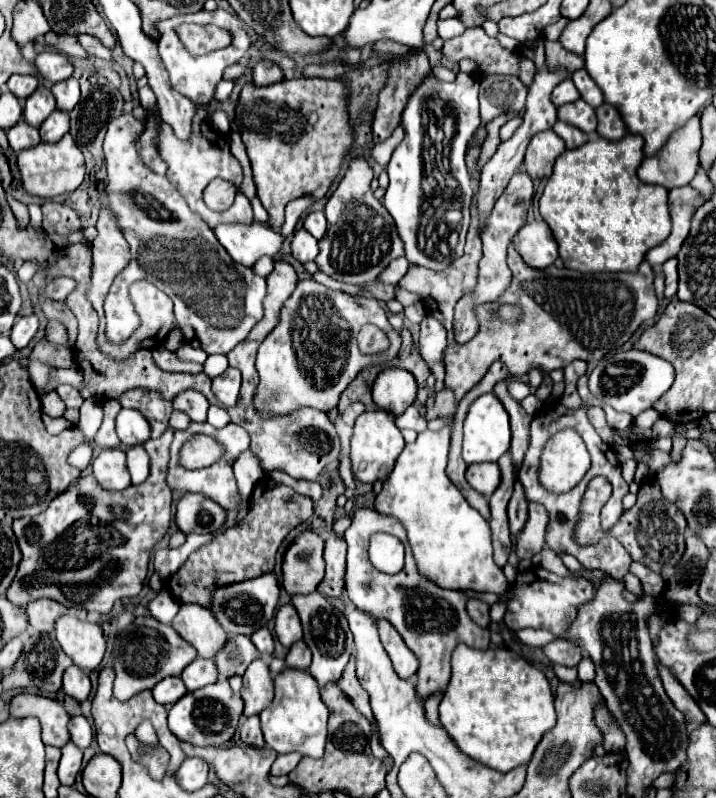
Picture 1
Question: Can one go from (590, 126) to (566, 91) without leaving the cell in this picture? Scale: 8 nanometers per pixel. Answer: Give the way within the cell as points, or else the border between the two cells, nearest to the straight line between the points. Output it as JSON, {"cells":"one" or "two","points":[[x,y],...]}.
{"cells":"two","points":[[557,108],[567,105],[568,103],[573,103],[574,101],[578,101],[578,99],[581,98]]}

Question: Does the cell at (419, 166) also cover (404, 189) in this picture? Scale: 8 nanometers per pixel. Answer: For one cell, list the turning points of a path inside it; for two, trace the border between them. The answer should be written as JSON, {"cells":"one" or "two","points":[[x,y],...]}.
{"cells":"one","points":[[416,178]]}

